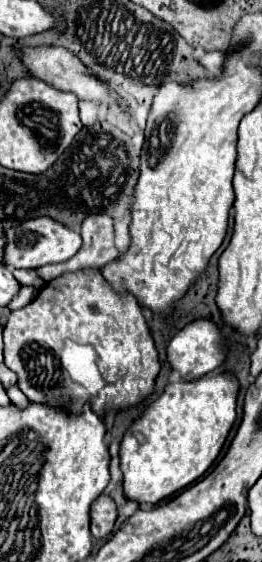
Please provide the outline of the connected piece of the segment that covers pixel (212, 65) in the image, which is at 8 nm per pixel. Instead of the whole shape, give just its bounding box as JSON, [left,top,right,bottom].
[201,52,225,76]

